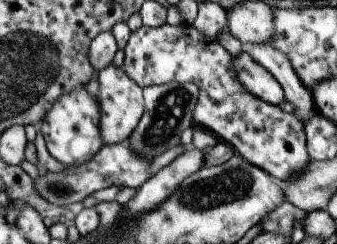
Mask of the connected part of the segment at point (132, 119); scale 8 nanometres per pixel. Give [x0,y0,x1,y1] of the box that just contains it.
[96,64,144,146]

